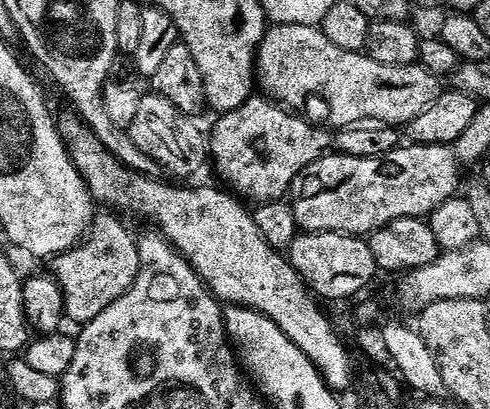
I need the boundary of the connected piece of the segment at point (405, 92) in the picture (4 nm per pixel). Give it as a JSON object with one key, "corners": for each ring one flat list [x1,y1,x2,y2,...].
{"corners":[[272,25,267,28,258,52,258,87,269,100,288,109,298,109,307,99,321,95,336,129,351,129,379,125,389,129,404,129,422,117,420,111,420,65,388,66,379,64,367,54,343,51,326,37,319,26]]}

